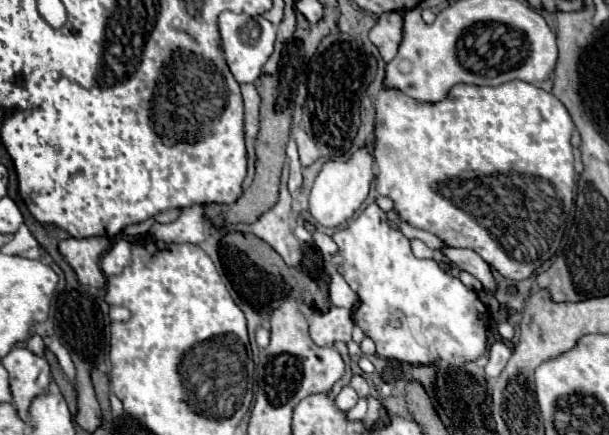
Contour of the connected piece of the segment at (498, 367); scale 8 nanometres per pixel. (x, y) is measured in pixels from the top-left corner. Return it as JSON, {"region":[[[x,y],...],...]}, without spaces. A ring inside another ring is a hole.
{"region":[[[495,341],[489,347],[489,361],[485,365],[485,373],[487,377],[499,377],[499,373],[503,371],[503,367],[507,365],[511,357],[511,349],[503,343],[503,341]]]}

